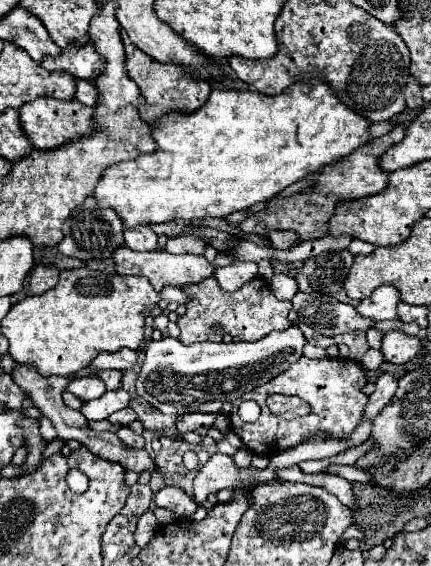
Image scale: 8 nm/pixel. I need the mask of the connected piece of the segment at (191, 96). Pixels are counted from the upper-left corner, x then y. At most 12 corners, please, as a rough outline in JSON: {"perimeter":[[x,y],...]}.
{"perimeter":[[122,40],[128,74],[154,122],[166,110],[198,110],[210,94],[182,68],[164,66]]}

